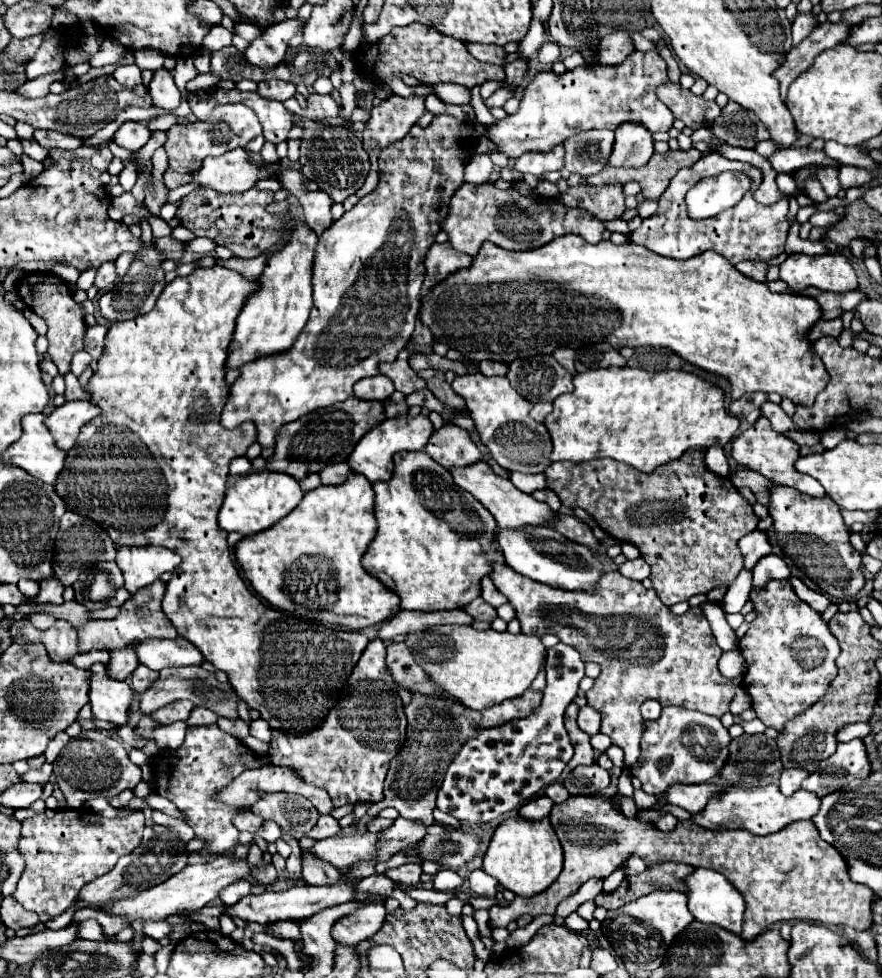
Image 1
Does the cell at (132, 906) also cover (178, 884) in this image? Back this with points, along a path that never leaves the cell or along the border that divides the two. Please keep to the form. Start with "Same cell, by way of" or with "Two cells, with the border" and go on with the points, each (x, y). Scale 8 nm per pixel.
Same cell, by way of (155, 895)

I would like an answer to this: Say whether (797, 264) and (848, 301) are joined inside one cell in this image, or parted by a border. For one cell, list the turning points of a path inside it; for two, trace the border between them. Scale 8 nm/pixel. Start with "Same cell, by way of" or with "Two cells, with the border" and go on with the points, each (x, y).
Two cells, with the border (800, 293), (801, 291), (804, 291), (808, 288), (817, 288), (822, 289), (826, 292), (833, 293), (846, 293), (858, 288)

